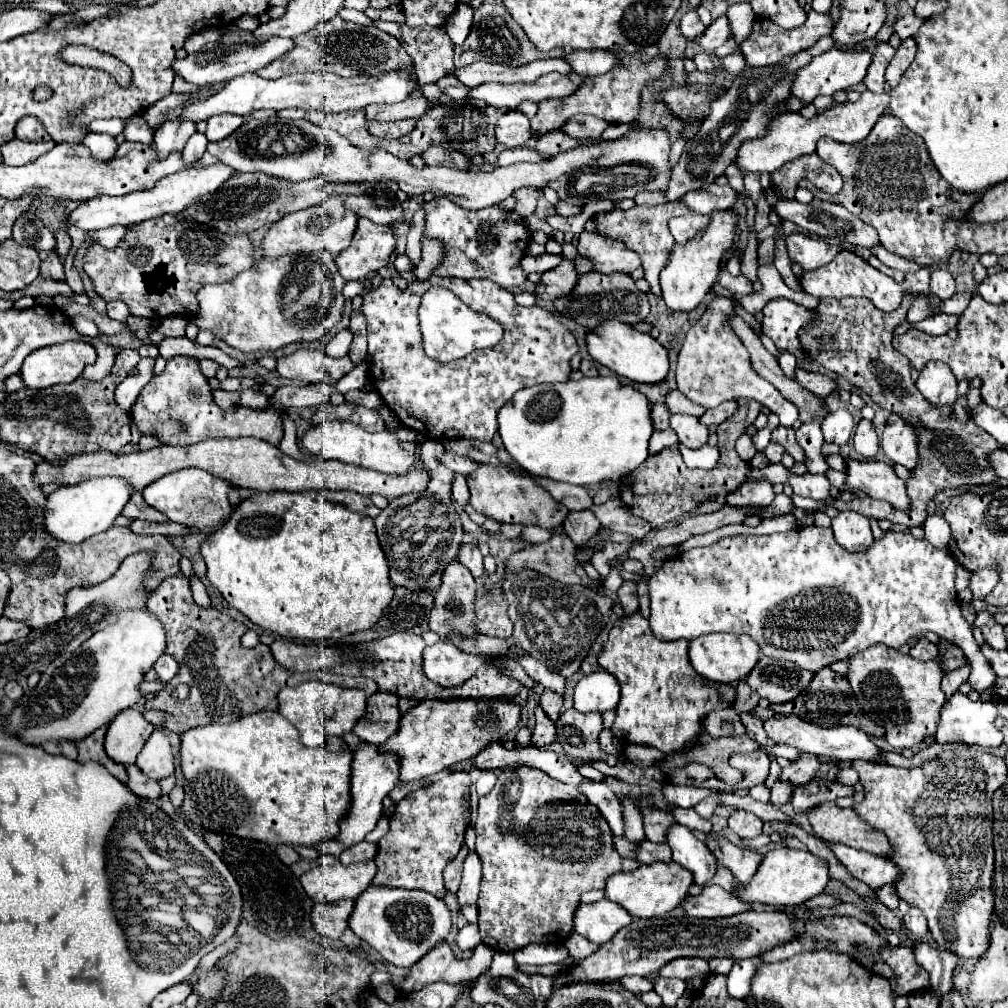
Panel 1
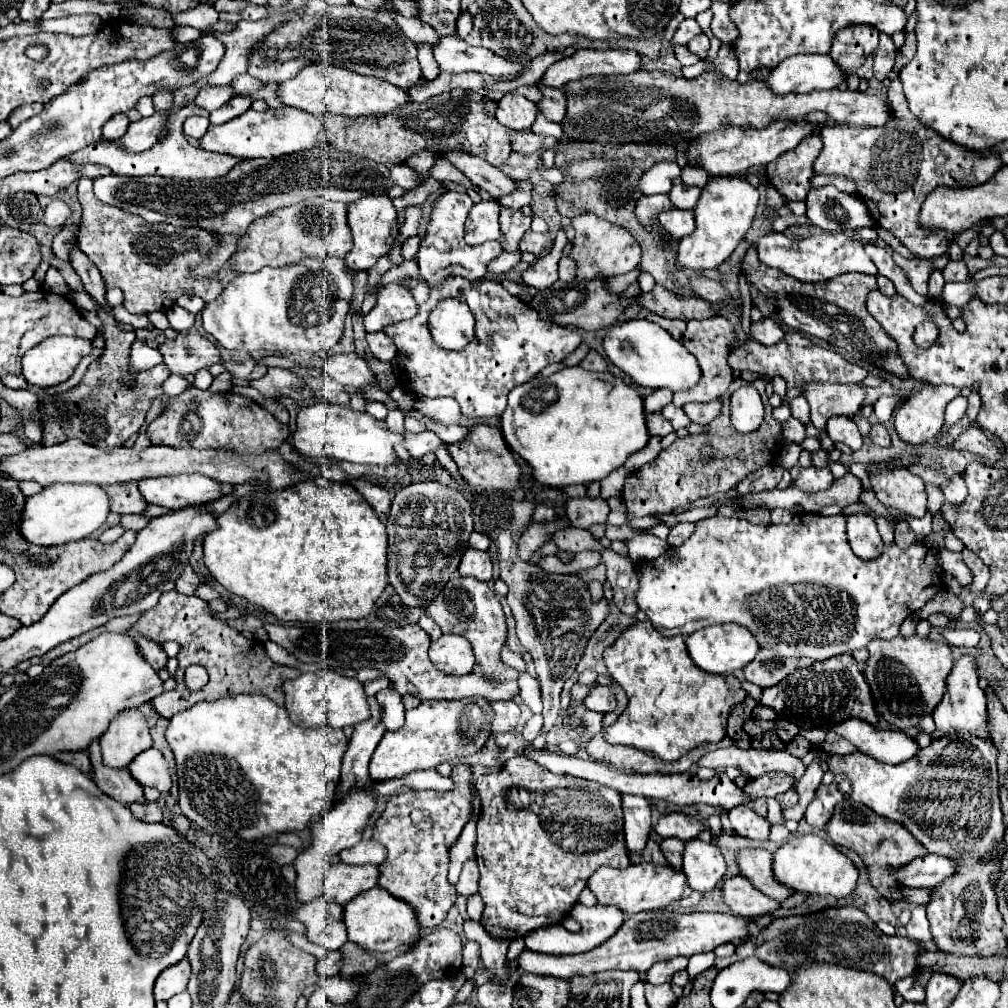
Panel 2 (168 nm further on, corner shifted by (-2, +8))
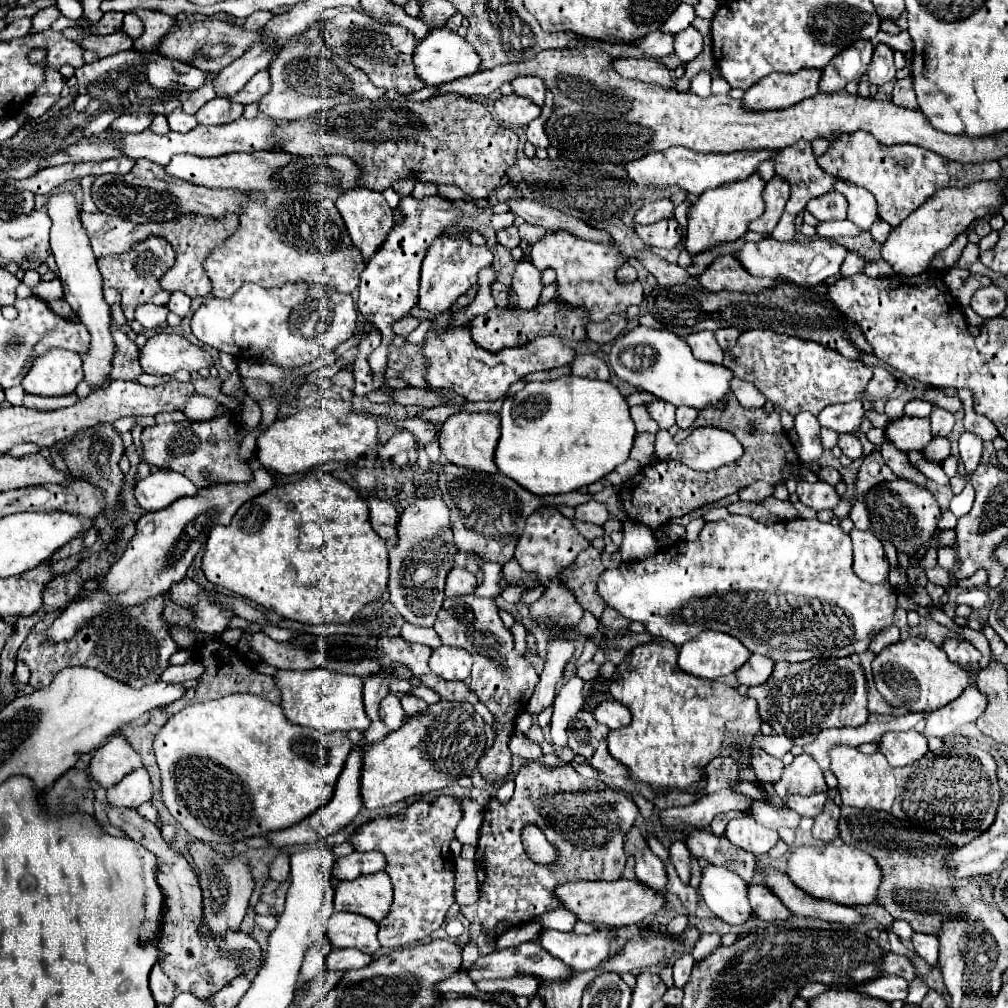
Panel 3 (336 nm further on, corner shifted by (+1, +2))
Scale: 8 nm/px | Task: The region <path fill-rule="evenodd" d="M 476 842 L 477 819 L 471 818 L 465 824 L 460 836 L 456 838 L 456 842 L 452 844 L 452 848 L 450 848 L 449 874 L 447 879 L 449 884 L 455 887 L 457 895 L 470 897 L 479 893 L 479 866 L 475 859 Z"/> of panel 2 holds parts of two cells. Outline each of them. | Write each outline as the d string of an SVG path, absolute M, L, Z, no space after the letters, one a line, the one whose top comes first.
M471 818L464 828L456 842L450 848L450 863L448 882L455 887L461 874L462 865L469 858L475 857L475 846L477 842L477 819Z
M475 857L469 858L462 865L458 883L455 885L457 895L473 896L479 893L479 866Z

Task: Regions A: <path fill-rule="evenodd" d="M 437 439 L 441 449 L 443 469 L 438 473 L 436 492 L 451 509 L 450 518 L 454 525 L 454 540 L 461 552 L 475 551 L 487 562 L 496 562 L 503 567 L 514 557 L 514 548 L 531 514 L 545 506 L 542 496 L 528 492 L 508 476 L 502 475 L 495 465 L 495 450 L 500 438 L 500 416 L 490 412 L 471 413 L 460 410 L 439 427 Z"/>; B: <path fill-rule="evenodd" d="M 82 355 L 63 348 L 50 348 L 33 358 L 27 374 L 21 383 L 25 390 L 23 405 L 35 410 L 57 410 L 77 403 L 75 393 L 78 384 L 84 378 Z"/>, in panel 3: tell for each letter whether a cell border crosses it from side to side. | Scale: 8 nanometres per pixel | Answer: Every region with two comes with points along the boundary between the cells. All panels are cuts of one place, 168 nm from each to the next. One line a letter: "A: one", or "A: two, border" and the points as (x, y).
A: two, border (443, 463), (447, 462), (468, 470), (482, 471), (487, 474), (499, 473)
B: two, border (26, 393), (46, 396), (74, 393)

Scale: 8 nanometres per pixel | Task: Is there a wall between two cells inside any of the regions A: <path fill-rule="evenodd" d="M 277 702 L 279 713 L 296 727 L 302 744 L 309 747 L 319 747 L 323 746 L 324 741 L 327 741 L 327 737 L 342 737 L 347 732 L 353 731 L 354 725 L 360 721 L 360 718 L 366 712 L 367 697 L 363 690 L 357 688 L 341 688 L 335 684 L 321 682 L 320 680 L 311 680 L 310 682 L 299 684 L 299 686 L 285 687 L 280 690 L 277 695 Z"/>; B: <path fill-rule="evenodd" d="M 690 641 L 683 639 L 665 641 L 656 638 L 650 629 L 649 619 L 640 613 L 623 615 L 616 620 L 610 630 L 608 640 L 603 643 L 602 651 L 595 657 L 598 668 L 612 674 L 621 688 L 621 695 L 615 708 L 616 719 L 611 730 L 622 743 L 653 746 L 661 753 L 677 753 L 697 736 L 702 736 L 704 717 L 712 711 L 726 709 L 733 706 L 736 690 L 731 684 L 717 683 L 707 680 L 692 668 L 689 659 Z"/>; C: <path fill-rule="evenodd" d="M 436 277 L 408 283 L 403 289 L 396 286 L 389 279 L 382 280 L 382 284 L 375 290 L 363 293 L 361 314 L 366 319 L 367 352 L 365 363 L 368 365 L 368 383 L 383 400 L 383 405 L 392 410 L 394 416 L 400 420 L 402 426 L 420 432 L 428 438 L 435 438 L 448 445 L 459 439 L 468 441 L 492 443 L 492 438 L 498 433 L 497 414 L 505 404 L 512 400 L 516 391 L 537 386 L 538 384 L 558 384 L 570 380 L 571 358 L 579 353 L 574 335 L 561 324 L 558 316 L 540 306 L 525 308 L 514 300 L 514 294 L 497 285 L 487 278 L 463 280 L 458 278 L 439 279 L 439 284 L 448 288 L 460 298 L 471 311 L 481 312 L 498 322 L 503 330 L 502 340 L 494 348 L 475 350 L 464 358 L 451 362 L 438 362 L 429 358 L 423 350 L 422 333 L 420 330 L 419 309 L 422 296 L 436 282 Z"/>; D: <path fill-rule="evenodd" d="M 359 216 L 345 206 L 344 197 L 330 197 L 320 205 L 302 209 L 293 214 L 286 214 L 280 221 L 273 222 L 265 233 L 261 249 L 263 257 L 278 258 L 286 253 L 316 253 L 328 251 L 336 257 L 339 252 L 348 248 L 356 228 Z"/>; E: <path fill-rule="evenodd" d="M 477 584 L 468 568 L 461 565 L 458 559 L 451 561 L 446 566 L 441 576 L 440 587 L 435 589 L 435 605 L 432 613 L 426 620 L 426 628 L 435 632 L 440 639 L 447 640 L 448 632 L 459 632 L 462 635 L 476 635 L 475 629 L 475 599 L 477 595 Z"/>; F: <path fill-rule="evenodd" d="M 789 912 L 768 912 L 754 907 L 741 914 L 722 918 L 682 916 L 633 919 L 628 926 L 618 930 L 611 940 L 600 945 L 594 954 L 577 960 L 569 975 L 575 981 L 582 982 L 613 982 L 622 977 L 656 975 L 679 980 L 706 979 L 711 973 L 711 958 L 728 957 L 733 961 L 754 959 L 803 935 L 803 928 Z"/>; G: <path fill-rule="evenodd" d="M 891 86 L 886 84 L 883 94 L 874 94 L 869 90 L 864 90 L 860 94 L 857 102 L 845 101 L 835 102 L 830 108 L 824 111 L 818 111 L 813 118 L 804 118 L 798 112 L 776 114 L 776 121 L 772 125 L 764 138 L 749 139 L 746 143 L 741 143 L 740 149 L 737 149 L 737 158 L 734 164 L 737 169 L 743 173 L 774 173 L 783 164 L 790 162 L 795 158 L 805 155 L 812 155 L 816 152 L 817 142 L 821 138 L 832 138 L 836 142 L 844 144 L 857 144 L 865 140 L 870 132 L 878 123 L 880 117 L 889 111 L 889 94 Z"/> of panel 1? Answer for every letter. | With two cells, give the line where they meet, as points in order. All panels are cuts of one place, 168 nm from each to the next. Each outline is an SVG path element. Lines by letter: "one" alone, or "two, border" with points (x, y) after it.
A: one
B: one
C: one
D: one
E: one
F: two, border (708, 960), (697, 956), (676, 957), (668, 961), (657, 974)
G: one

